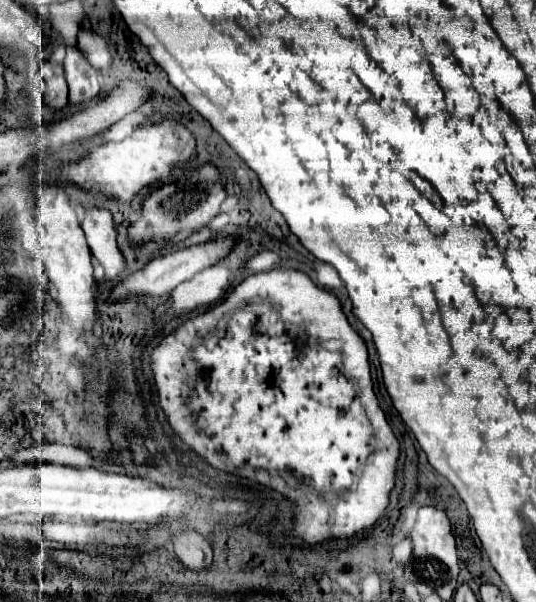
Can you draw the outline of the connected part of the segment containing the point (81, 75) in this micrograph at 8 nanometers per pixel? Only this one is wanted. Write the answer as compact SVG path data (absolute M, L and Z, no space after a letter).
M68 46L66 58L64 58L64 72L66 72L66 82L70 88L70 102L74 106L90 102L94 96L100 92L100 78L96 68L84 58L78 46Z

